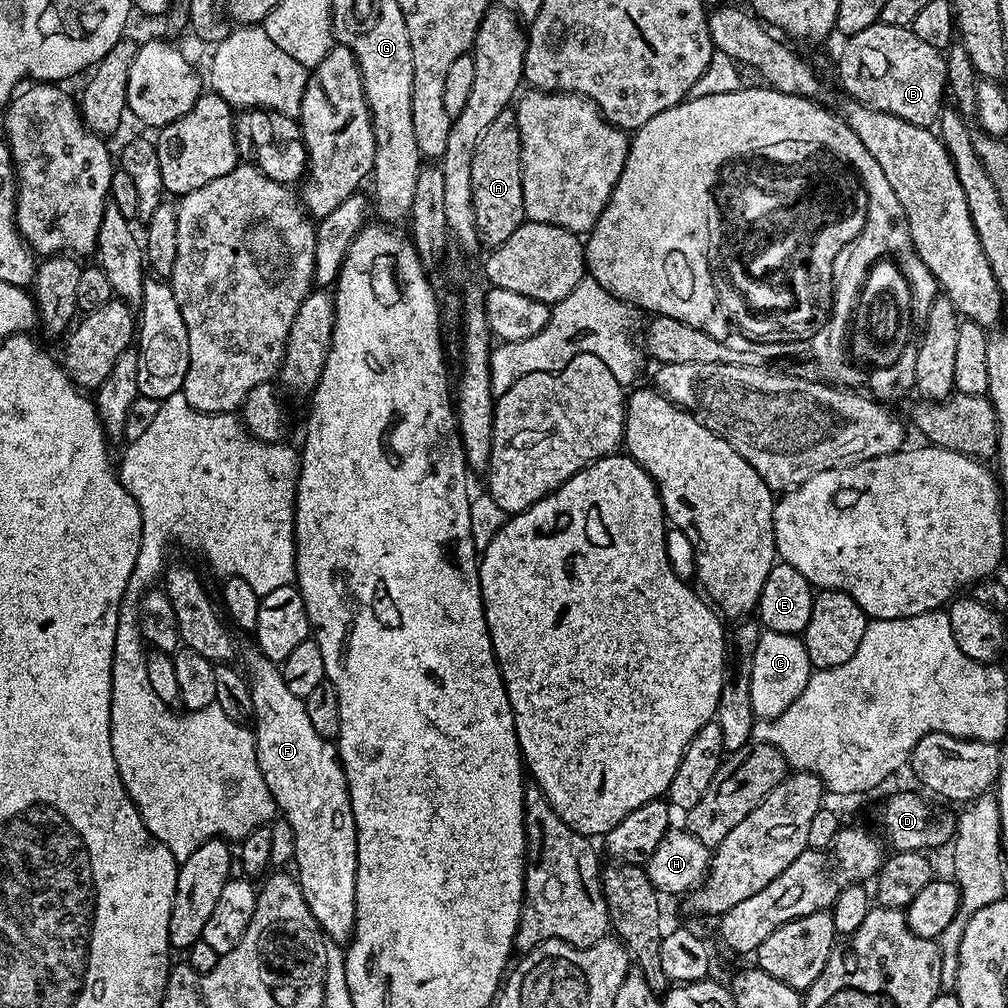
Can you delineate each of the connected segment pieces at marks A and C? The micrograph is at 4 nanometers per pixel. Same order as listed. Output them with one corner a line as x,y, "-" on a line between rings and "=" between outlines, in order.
506,110
486,126
486,134
474,146
474,162
470,162
470,190
474,200
474,222
481,245
491,250
502,246
514,230
526,220
522,202
522,146
516,113
=
761,631
758,650
754,650
750,670
750,706
756,720
773,720
782,714
806,690
806,682
813,674
812,663
806,654
806,646
799,635

